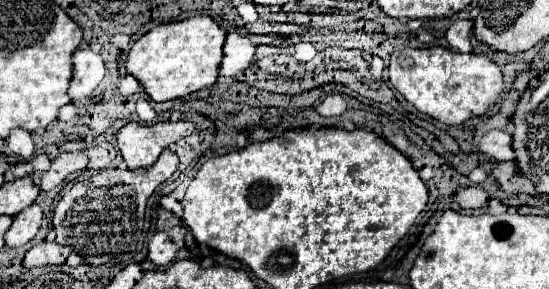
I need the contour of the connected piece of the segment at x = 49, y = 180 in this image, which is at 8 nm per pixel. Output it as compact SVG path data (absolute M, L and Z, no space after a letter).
M65 152L51 162L51 168L47 172L35 172L31 178L41 190L47 192L59 186L69 174L85 168L87 168L87 156L83 152Z

